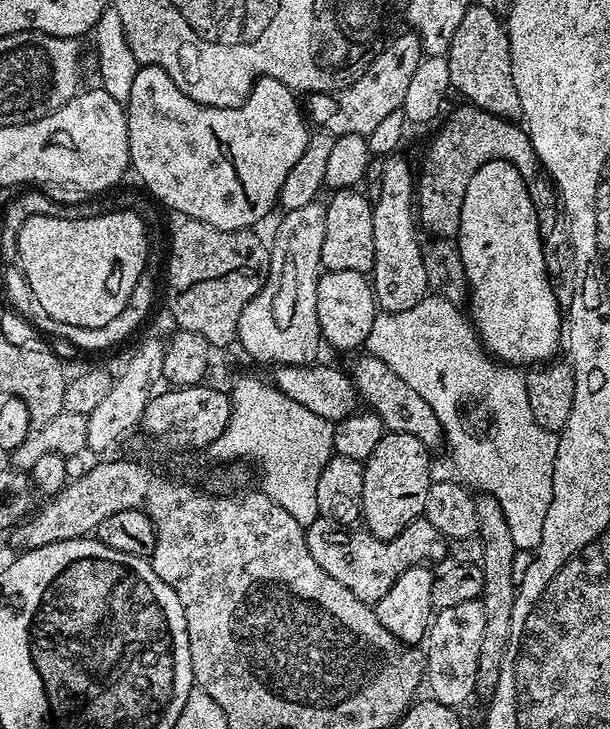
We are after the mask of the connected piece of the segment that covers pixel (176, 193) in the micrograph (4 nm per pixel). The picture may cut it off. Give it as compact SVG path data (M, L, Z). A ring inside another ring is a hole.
M142 66L138 74L134 74L126 105L131 171L136 171L141 182L166 207L173 208L173 213L222 230L251 229L272 207L277 207L282 182L286 182L286 174L294 170L294 162L302 158L308 145L310 128L301 101L299 104L296 100L299 100L297 93L282 82L261 76L242 106L208 108L189 98L166 70Z

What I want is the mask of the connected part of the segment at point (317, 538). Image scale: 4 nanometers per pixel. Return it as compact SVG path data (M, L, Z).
M321 518L307 525L304 537L310 554L314 554L314 562L318 562L334 582L342 582L354 598L369 606L380 601L406 569L432 562L428 560L443 561L448 556L448 540L423 518L410 522L402 534L389 540L374 538L367 530L352 531L356 530Z

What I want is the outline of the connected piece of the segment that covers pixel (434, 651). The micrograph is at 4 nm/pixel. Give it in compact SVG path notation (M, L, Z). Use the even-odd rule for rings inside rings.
M479 600L442 608L433 615L426 633L426 688L432 691L429 692L431 699L454 709L473 699L482 650L482 630L486 630L486 614Z

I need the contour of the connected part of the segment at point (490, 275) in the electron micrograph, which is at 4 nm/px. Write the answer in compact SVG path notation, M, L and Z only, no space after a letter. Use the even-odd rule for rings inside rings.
M504 160L486 162L474 178L470 178L470 186L466 186L466 198L462 202L462 218L460 219L460 231L458 233L459 252L462 266L465 267L465 276L468 279L468 290L470 293L470 303L472 302L472 312L470 319L475 327L476 335L480 337L481 345L486 349L489 356L508 366L535 365L537 362L548 362L553 359L556 351L562 348L562 309L556 300L556 291L552 288L552 283L548 280L548 271L544 265L544 241L540 234L540 223L536 217L536 211L532 205L532 193L529 185L525 184L522 174L513 164L508 164Z

